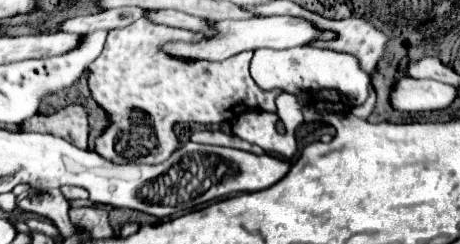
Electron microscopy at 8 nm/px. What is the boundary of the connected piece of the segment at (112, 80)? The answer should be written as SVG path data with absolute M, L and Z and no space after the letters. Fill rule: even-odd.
M148 19L108 33L106 45L90 65L88 75L92 97L108 111L112 121L96 141L100 157L114 159L114 163L156 165L178 149L172 131L176 123L222 123L256 107L270 107L276 113L274 99L280 91L264 91L254 83L249 71L253 52L244 51L224 61L202 61L180 59L162 51L170 41L192 41L194 37L192 31L160 27ZM120 47L142 47L142 51L120 51Z

